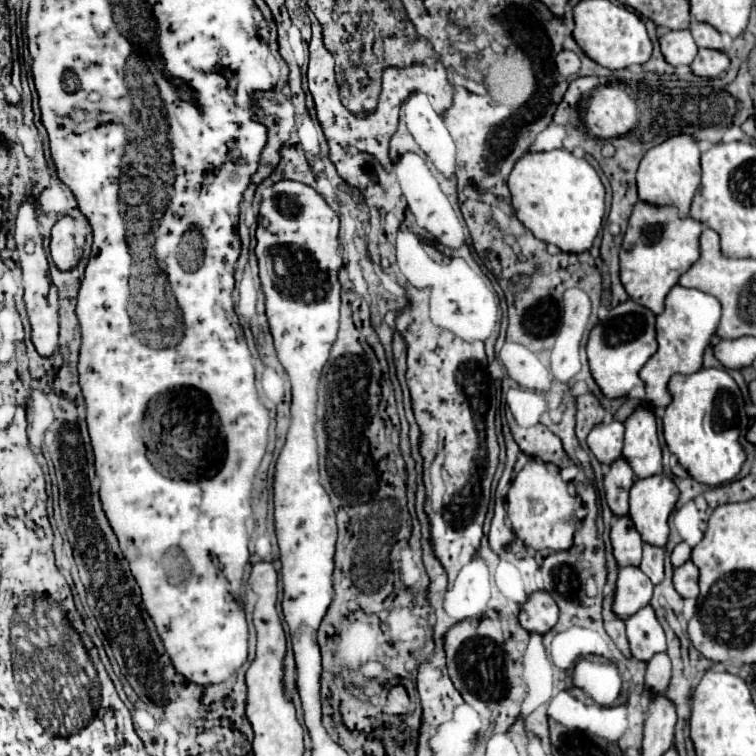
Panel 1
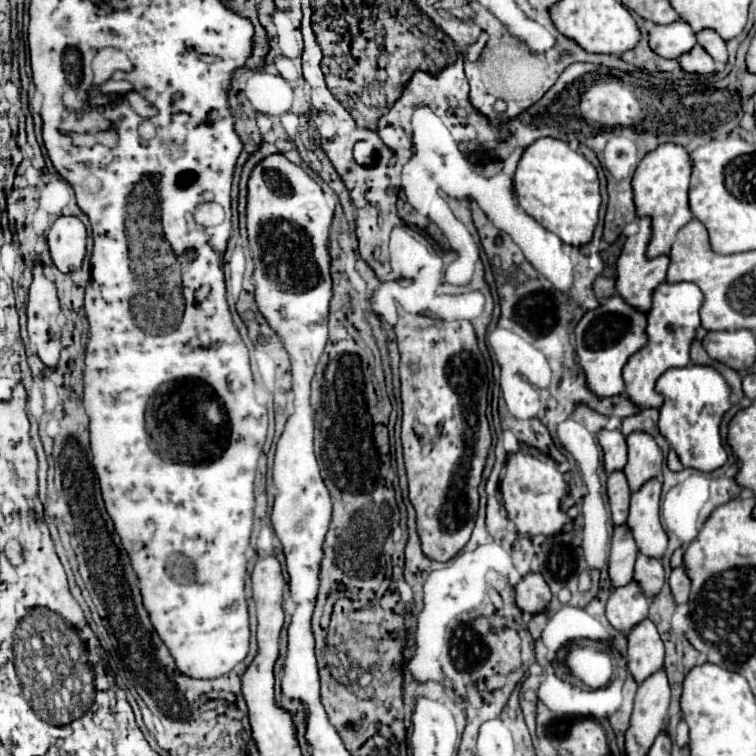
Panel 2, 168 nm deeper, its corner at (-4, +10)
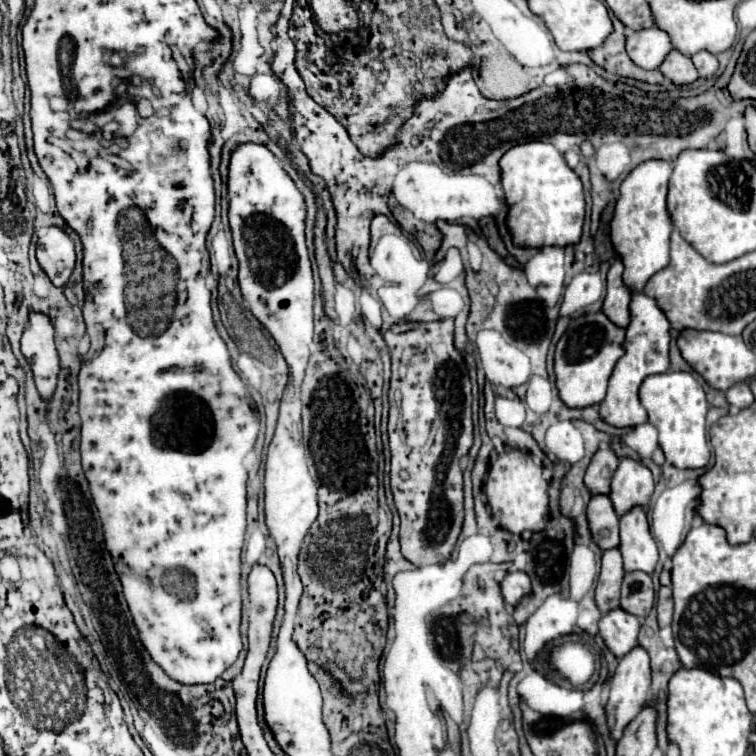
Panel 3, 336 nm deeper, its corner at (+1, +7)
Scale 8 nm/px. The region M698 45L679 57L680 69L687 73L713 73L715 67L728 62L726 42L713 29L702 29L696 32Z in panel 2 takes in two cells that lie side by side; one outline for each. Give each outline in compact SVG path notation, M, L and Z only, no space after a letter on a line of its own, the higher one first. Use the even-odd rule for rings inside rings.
M702 29L696 32L696 38L698 44L703 46L719 65L724 66L728 62L726 42L720 37L719 33L716 33L713 29Z
M695 45L691 51L683 53L679 57L680 69L687 73L713 73L715 67L720 67L719 63L711 57L710 53L701 45Z

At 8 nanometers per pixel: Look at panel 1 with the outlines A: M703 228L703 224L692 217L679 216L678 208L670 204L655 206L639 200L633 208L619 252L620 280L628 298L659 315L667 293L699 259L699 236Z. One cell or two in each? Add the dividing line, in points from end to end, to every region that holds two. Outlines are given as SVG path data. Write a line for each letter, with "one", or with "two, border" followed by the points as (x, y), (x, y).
A: one

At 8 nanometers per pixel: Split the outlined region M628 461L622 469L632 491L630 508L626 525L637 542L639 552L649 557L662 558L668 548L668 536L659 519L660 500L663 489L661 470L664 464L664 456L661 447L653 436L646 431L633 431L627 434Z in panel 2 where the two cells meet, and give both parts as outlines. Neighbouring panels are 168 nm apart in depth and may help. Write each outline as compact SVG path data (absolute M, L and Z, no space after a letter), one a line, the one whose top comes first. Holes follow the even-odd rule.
M633 431L627 434L628 461L622 469L629 483L629 488L635 492L652 477L661 477L664 456L661 447L653 436L646 431Z
M652 477L632 492L626 521L639 552L655 558L664 556L669 542L659 519L662 489L661 477Z

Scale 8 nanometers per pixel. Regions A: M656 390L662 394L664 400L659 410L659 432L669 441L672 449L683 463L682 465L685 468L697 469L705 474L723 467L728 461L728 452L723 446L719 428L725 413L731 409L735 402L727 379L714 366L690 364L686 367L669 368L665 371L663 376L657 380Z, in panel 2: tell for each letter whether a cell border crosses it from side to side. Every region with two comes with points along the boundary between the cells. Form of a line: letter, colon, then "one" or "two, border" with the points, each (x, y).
A: one

